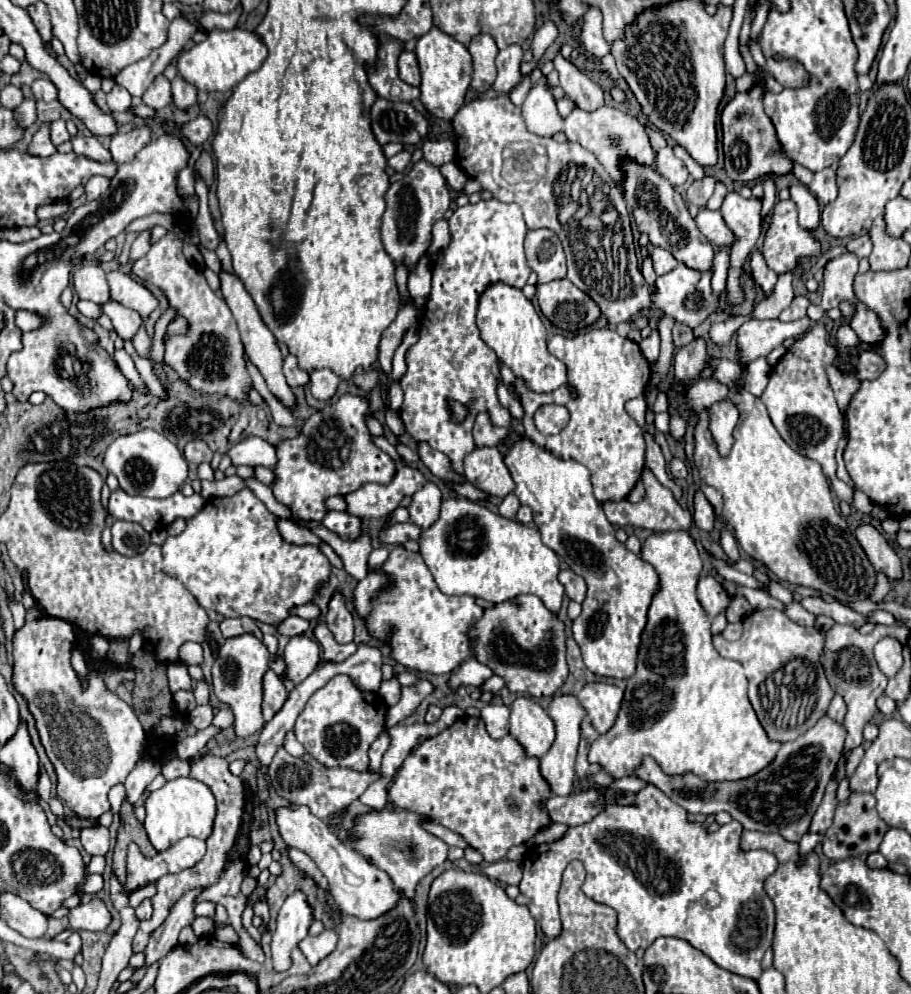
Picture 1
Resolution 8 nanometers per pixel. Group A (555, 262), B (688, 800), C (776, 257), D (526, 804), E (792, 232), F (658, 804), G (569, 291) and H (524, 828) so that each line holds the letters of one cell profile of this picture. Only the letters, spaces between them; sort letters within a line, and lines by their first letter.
A
B
C E
D H
F
G

